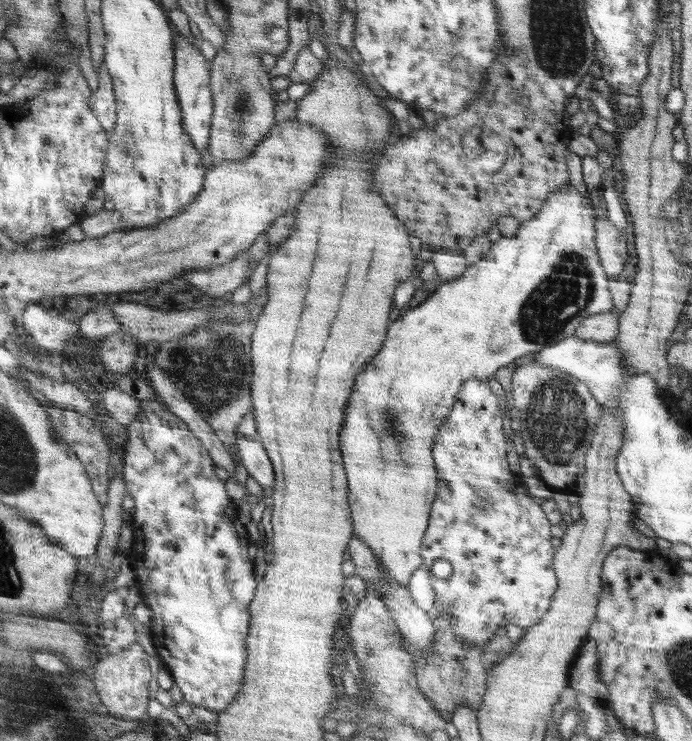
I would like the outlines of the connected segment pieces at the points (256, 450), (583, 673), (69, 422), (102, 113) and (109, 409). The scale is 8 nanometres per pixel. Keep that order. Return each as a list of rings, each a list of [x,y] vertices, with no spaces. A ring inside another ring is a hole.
[[[236,434],[234,446],[238,447],[240,460],[249,476],[252,476],[264,490],[271,488],[275,483],[275,472],[261,441],[257,437],[249,438]]]
[[[589,639],[580,649],[579,657],[571,672],[571,687],[579,694],[589,696],[594,703],[602,706],[609,699],[609,688],[600,678],[597,666],[599,658],[594,640]]]
[[[54,405],[44,406],[55,422],[58,434],[72,445],[72,448],[84,461],[84,466],[95,487],[99,501],[106,504],[108,490],[108,454],[110,448],[104,440],[104,434],[90,417],[76,410],[66,410]]]
[[[105,62],[97,70],[99,86],[91,94],[90,106],[104,131],[110,134],[116,126],[117,112],[114,88]]]
[[[118,388],[105,389],[98,405],[104,413],[114,418],[120,424],[129,425],[137,415],[140,401],[130,393],[124,393]]]

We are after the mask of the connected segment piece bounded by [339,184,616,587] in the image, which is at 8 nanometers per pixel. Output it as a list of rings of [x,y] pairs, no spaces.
[[[571,184],[560,187],[556,192],[547,198],[546,204],[542,206],[538,214],[530,222],[520,223],[520,228],[512,237],[500,237],[497,241],[492,241],[489,251],[482,257],[482,260],[469,264],[463,275],[456,280],[441,283],[428,297],[416,307],[408,310],[404,309],[400,317],[394,321],[391,329],[388,330],[387,340],[382,348],[376,353],[372,360],[369,360],[362,368],[362,373],[356,376],[349,396],[349,403],[344,410],[344,424],[339,436],[340,452],[343,458],[343,465],[346,471],[349,488],[348,502],[355,526],[355,536],[361,538],[374,551],[375,557],[380,561],[380,568],[384,570],[386,578],[392,578],[398,586],[408,586],[411,576],[420,568],[420,544],[423,544],[422,536],[428,526],[431,506],[434,499],[438,498],[440,491],[440,478],[438,468],[435,466],[432,449],[435,438],[439,434],[439,426],[445,421],[450,408],[456,402],[457,395],[462,384],[468,380],[478,379],[489,381],[494,378],[496,371],[502,366],[507,366],[510,362],[520,358],[525,354],[531,354],[552,346],[557,342],[571,337],[575,330],[588,316],[598,313],[616,312],[614,298],[610,298],[608,287],[608,277],[604,274],[603,266],[600,266],[600,258],[595,242],[596,227],[594,225],[594,210],[590,197],[585,197],[577,191]]]

